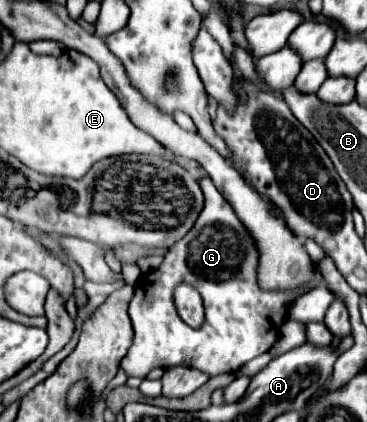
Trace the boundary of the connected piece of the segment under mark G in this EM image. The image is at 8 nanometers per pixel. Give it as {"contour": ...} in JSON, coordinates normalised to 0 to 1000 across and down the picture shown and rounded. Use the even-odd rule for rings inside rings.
{"contour":[[[567,419],[545,438],[561,476],[534,538],[463,585],[431,637],[392,647],[371,671],[365,709],[354,713],[365,818],[327,865],[343,889],[392,898],[425,870],[474,865],[529,870],[572,893],[643,884],[665,860],[741,827],[785,751],[785,727],[877,666],[861,633],[856,656],[823,680],[779,690],[708,685],[698,652],[708,600],[692,562]],[[496,666],[540,685],[556,709],[556,770],[545,780],[512,775],[474,732],[469,694]]]}

